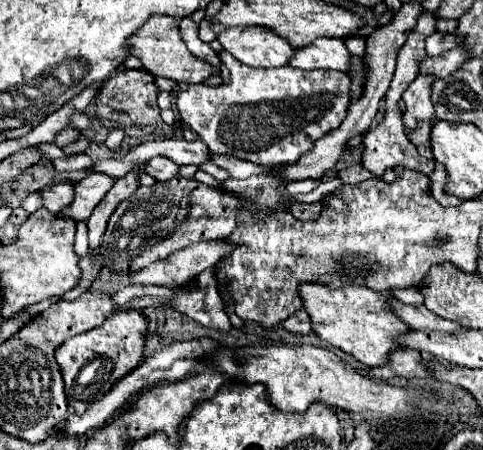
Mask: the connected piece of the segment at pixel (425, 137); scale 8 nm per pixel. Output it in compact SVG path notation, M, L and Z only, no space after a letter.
M425 120L425 122L419 122L415 130L409 130L409 140L415 144L415 146L427 146L431 148L431 128L433 128L435 120Z

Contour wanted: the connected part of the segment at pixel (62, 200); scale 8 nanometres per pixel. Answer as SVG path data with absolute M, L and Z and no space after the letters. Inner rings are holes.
M57 184L43 190L43 206L53 214L63 212L73 204L75 198L75 184Z

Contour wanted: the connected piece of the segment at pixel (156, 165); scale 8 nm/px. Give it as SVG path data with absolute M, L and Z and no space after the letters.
M157 156L157 158L151 158L151 162L147 164L145 172L151 174L153 178L165 182L165 180L171 180L179 172L179 164L175 164L171 158Z

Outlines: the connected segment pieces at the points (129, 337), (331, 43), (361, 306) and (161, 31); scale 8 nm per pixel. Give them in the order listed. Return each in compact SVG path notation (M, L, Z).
M117 310L101 326L63 342L57 348L57 362L65 374L65 392L69 394L69 406L83 414L91 402L105 396L111 386L135 370L143 360L145 342L149 332L149 318L139 310Z
M319 38L317 42L313 42L313 46L297 50L293 62L289 64L301 70L329 68L347 72L351 68L351 52L341 38Z
M303 284L299 294L305 302L305 310L311 316L313 330L331 346L353 354L367 366L385 366L389 354L399 348L397 338L403 336L409 326L401 318L389 318L389 300L395 300L393 292L377 292L367 286L347 284L341 290L323 284Z
M169 16L149 18L149 22L145 22L145 26L131 38L131 46L133 46L131 54L139 56L143 60L143 68L155 76L173 78L177 82L187 82L187 84L199 84L199 82L205 82L211 74L217 74L217 70L209 62L189 52L189 48L181 38L179 22Z

